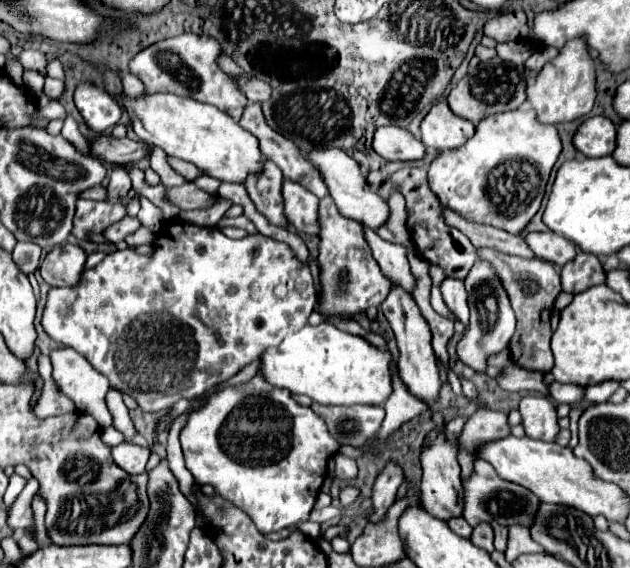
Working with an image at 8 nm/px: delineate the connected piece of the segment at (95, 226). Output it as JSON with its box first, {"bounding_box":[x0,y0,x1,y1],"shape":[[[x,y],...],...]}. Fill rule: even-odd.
{"bounding_box":[72,200,126,240],"shape":[[[84,200],[76,202],[76,216],[72,226],[72,236],[78,240],[90,240],[90,234],[104,234],[104,230],[126,216],[122,204]]]}

